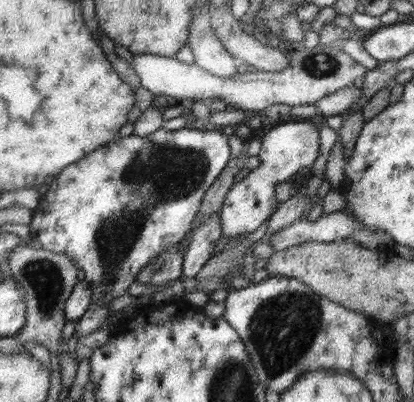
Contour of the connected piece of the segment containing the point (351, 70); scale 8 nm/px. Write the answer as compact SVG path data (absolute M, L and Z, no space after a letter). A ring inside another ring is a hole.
M319 44L314 48L305 47L300 51L291 50L289 55L290 64L282 72L246 71L243 74L234 74L232 78L218 78L195 63L187 64L175 57L168 58L150 53L133 54L130 64L140 77L141 85L150 90L153 95L170 96L186 104L220 98L236 109L248 112L264 110L270 105L280 103L291 107L314 104L330 93L352 87L354 80L362 78L369 71L335 45Z

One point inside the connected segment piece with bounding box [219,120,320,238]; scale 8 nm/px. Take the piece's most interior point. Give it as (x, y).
(286, 148)

